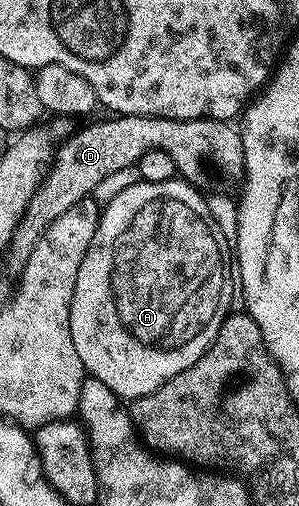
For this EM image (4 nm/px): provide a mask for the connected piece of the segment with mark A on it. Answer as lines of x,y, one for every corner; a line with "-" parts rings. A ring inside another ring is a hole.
181,177
168,181
144,183
139,181
118,193
101,208
96,225
96,233
92,237
92,245
88,245
88,253
84,253
84,261
80,261
80,273
76,273
76,289
72,297
70,310
70,328
72,329
72,345
76,345
76,354
84,365
87,376
112,389
119,400
133,401
142,399
148,393
160,389
176,373
184,373
184,369
192,366
210,347
210,342
216,337
223,319
231,310
230,298
235,298
236,287
230,284
232,279
232,255
224,241
224,233
216,226
216,221
208,213
206,195
198,192
193,182
187,182

